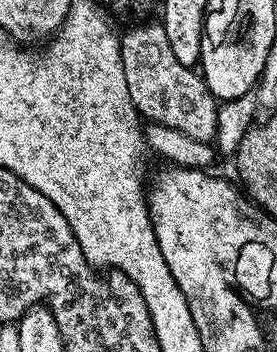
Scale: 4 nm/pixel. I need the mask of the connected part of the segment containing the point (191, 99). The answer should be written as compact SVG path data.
M153 20L146 26L133 26L126 34L120 35L121 59L123 72L127 76L127 89L131 91L131 100L135 104L138 115L150 123L166 125L194 140L212 143L217 136L218 99L205 87L205 79L192 66L179 64L175 60L175 52L171 52L171 44L167 40L167 32L160 21Z

